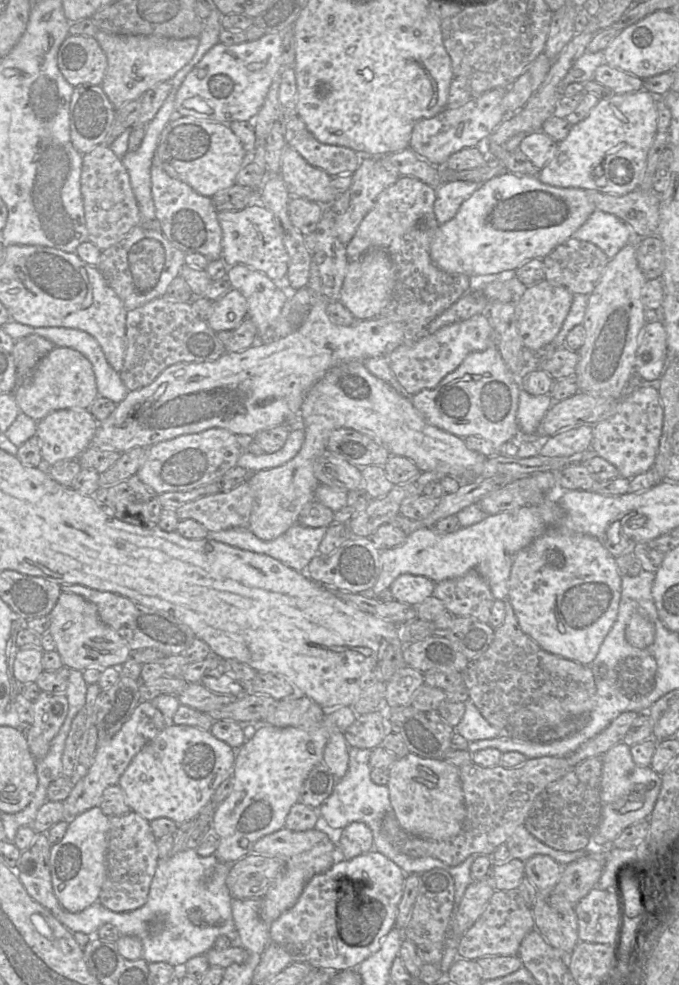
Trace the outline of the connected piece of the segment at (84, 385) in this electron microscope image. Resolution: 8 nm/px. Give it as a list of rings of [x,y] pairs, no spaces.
[[[55,347],[37,365],[32,374],[20,381],[13,391],[20,411],[40,421],[53,411],[69,408],[87,409],[98,397],[96,378],[91,362],[69,347]]]

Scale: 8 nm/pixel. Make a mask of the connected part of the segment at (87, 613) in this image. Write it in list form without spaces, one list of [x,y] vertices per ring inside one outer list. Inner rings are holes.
[[[62,592],[49,615],[49,633],[56,643],[63,665],[83,671],[89,667],[107,668],[125,663],[131,649],[127,641],[100,618],[95,604],[83,596]]]

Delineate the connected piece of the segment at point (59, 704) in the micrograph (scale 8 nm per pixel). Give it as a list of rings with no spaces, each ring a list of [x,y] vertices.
[[[41,691],[32,700],[33,722],[25,731],[29,749],[36,759],[46,756],[69,710],[65,692]]]

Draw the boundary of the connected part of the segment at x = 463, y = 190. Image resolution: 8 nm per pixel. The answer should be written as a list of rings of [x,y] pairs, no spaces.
[[[456,180],[440,184],[435,188],[436,199],[434,202],[434,214],[441,225],[451,220],[460,208],[480,184],[471,181]]]

